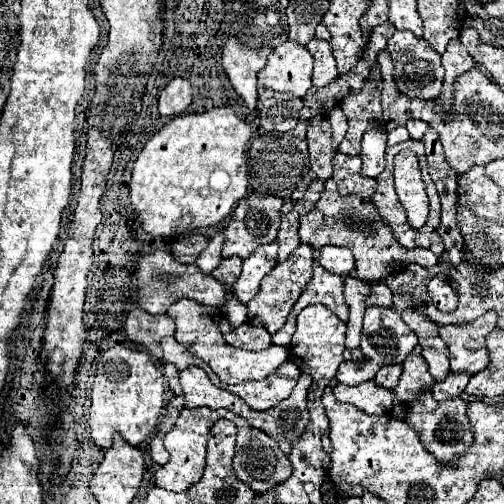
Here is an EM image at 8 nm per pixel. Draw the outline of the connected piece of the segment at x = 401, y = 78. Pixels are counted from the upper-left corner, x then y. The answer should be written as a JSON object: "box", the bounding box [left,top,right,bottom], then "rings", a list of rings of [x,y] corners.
{"box":[387,32,443,100],"rings":[[[395,32],[387,42],[387,50],[393,58],[395,82],[403,96],[417,100],[435,100],[435,96],[439,96],[443,84],[441,56],[433,48],[429,48],[423,38],[417,38],[411,32]]]}

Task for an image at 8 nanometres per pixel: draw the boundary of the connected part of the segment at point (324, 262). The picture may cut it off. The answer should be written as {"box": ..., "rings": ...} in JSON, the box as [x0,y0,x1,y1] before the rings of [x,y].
{"box":[319,246,355,276],"rings":[[[325,246],[319,252],[319,264],[339,276],[347,276],[353,272],[355,264],[353,264],[353,254],[349,252],[349,248],[341,248],[341,246]]]}

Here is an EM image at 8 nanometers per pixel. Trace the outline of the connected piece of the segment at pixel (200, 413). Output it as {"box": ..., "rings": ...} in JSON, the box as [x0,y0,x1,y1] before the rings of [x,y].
{"box":[155,408,211,492],"rings":[[[183,408],[173,430],[165,436],[165,448],[171,454],[169,462],[163,464],[157,472],[155,472],[155,484],[171,490],[171,492],[179,492],[185,490],[187,486],[195,484],[203,475],[206,464],[206,448],[207,439],[210,432],[210,412],[211,408]]]}

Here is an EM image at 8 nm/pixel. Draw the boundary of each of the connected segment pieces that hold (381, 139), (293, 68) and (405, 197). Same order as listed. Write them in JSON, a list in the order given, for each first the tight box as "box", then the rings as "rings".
[{"box":[361,128,387,178],"rings":[[[373,128],[363,134],[363,150],[361,160],[363,168],[361,174],[369,178],[377,178],[385,168],[385,148],[387,148],[387,134],[385,130]]]},{"box":[259,40,313,98],"rings":[[[287,40],[271,52],[267,66],[259,72],[259,86],[303,98],[313,88],[311,72],[313,56],[309,50],[293,40]]]},{"box":[395,150,429,230],"rings":[[[401,150],[395,156],[395,188],[409,216],[409,226],[415,230],[423,228],[429,216],[429,200],[419,174],[417,156],[411,150]]]}]

